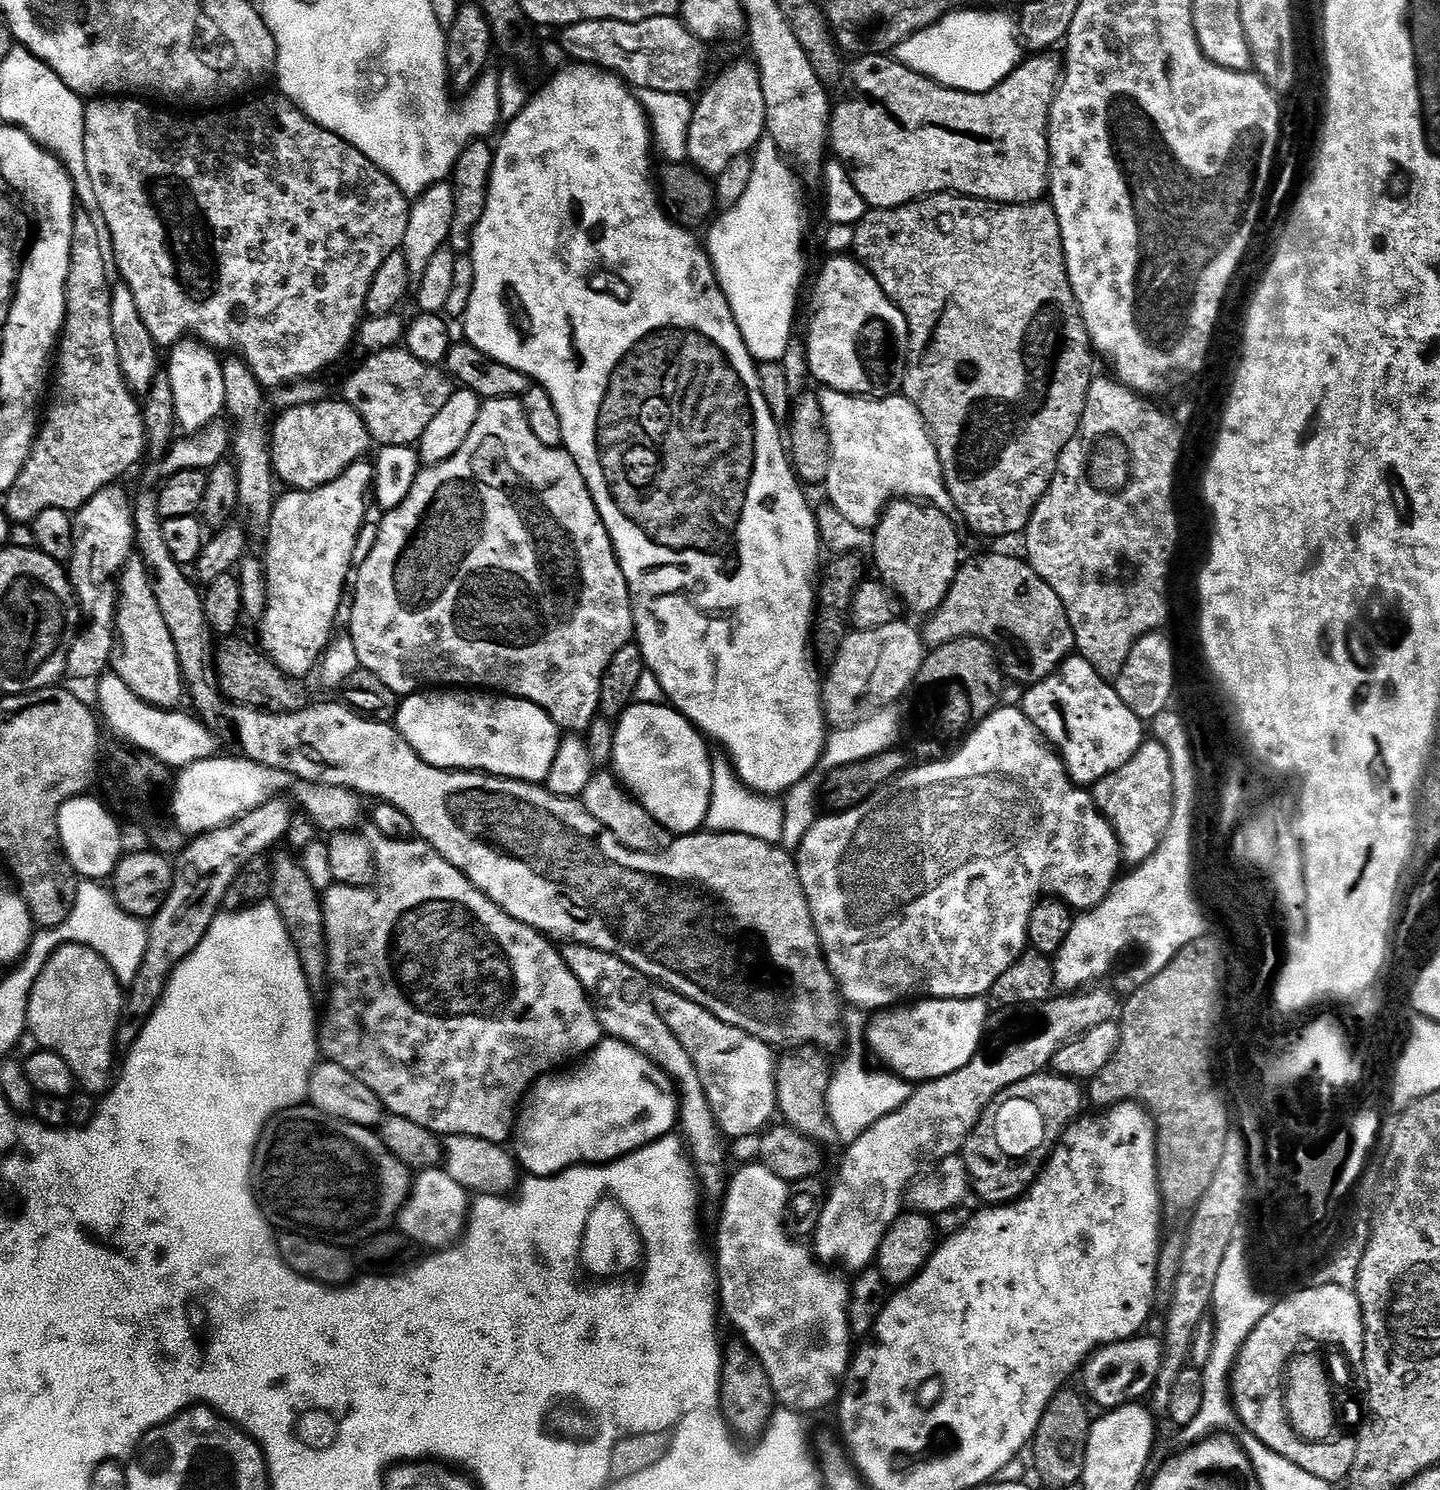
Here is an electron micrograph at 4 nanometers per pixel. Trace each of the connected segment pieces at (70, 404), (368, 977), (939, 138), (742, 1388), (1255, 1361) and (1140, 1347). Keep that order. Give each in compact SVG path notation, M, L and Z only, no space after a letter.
M88 210L77 211L74 218L74 232L72 234L72 249L70 250L70 272L68 274L68 289L66 290L66 318L64 319L64 330L60 334L58 341L58 360L60 356L60 373L56 376L56 385L52 388L52 401L48 404L48 413L43 413L42 423L38 428L38 435L32 441L32 453L28 455L28 460L24 464L24 468L18 474L18 478L14 482L14 486L3 497L3 511L7 512L9 521L17 524L32 524L46 510L57 508L69 514L79 512L80 507L90 498L94 498L94 494L98 494L103 488L115 485L116 480L123 472L128 472L136 463L139 462L140 456L145 455L146 441L144 439L144 413L137 399L129 391L124 382L124 378L120 373L118 352L115 350L114 331L111 330L111 300L112 288L108 284L108 268L110 272L110 264L106 257L101 253L98 243L97 227L91 222Z
M373 831L370 836L370 845L372 848L372 862L374 865L374 879L371 884L356 888L352 884L333 883L332 888L323 889L322 905L324 910L324 938L328 947L328 972L326 975L326 989L328 988L328 1005L322 1008L322 1015L318 1020L318 1048L321 1053L324 1052L329 1061L338 1066L342 1066L350 1074L354 1074L354 1078L358 1078L358 1082L362 1082L366 1086L370 1086L370 1090L374 1090L374 1094L380 1099L381 1105L391 1115L401 1116L402 1118L410 1118L410 1122L418 1122L418 1126L422 1126L426 1130L436 1133L437 1137L445 1136L469 1136L470 1138L482 1138L486 1142L494 1142L495 1144L504 1146L513 1139L514 1129L516 1126L516 1118L518 1109L521 1107L524 1096L529 1088L540 1079L541 1076L547 1076L557 1070L563 1069L565 1066L571 1065L573 1062L579 1061L581 1058L587 1057L592 1049L600 1043L602 1039L602 1029L596 1018L596 1010L592 1006L592 1001L583 986L578 982L575 974L568 969L564 961L561 949L543 932L536 931L535 928L526 926L522 922L518 922L510 914L503 912L492 899L486 894L482 894L475 888L466 877L455 868L450 862L446 862L446 858L442 858L442 854L438 854L425 840L419 838L409 838L407 840L391 840L386 838L380 832Z
M1032 54L1025 59L998 86L988 92L960 92L956 88L946 88L928 76L910 70L891 55L862 56L851 61L848 76L856 93L852 100L844 100L833 107L828 121L828 139L831 151L836 151L835 159L847 168L848 176L865 200L869 209L901 208L913 200L923 200L925 196L935 196L937 192L950 192L958 196L972 196L976 200L992 200L995 204L1035 204L1040 196L1049 191L1048 187L1048 118L1052 114L1052 100L1062 79L1062 64L1050 54Z
M735 1342L723 1349L720 1365L720 1412L728 1423L728 1431L741 1441L756 1442L768 1431L778 1401L766 1374L756 1355L743 1342Z
M1237 1352L1230 1377L1230 1401L1237 1421L1270 1450L1288 1459L1288 1422L1282 1381L1292 1357L1288 1352Z
M1141 1334L1130 1340L1120 1340L1116 1344L1105 1344L1084 1361L1078 1372L1078 1377L1084 1383L1082 1392L1100 1410L1121 1408L1123 1404L1143 1401L1143 1396L1151 1390L1154 1382L1157 1383L1164 1353L1161 1341L1148 1335Z

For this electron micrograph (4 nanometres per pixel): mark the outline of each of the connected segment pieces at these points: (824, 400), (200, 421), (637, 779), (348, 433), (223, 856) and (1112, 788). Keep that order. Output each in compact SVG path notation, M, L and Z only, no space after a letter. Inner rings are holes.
M821 387L818 392L822 418L828 431L830 462L828 466L827 503L859 528L875 529L880 513L893 498L919 498L924 502L940 502L945 499L944 471L936 453L936 444L920 417L920 411L903 395L869 398L851 396L833 388Z
M184 338L173 344L167 356L166 371L170 378L170 390L173 391L177 425L191 434L221 419L226 402L221 357L216 357L219 355L213 349L195 338Z
M636 702L620 713L614 727L616 737L610 764L632 799L669 833L690 836L701 831L712 801L713 757L708 756L709 745L696 725L667 703Z
M343 398L336 400L320 400L317 404L313 402L297 402L293 408L288 408L276 421L270 424L272 469L275 479L289 489L298 492L313 492L323 484L329 484L338 479L354 461L367 457L368 447L373 447L374 441L366 430L366 422Z
M252 814L247 819L235 821L231 827L205 832L195 842L189 843L175 861L172 889L158 914L147 925L146 954L142 958L142 966L138 966L138 978L134 978L126 992L126 1018L121 1019L116 1031L116 1042L121 1049L131 1048L132 1043L140 1037L145 1020L160 1005L174 970L200 945L202 938L208 933L208 928L221 911L225 887L231 884L248 860L264 854L262 852L271 846L276 832L270 825L260 824L258 817L259 815ZM200 876L209 880L208 888L200 885Z
M1156 739L1141 744L1140 749L1118 771L1111 772L1094 785L1096 807L1112 823L1120 839L1122 856L1129 865L1140 864L1156 852L1168 828L1172 812L1171 758Z

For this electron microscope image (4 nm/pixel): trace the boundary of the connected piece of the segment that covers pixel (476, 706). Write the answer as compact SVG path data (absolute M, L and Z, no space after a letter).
M421 690L400 701L395 727L420 757L435 768L475 770L529 784L547 781L556 747L561 737L556 723L536 704L507 694L489 694L484 690Z

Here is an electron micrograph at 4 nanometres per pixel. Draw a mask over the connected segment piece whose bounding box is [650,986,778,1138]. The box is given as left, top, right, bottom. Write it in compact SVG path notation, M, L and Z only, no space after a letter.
M656 986L650 992L657 1014L670 1026L670 1030L682 1042L686 1054L702 1078L706 1098L712 1107L716 1125L725 1137L752 1136L767 1129L777 1115L776 1065L772 1060L773 1049L758 1038L722 1022L693 1000L679 996L671 988Z

